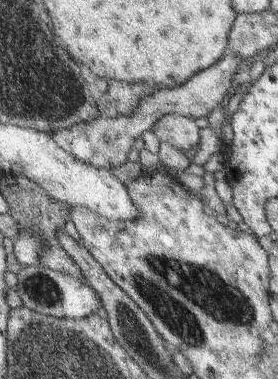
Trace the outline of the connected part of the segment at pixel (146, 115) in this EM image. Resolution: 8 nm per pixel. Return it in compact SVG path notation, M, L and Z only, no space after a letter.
M228 50L215 66L197 73L184 85L176 86L175 89L157 90L153 95L139 98L139 104L127 116L117 118L99 116L90 121L59 128L49 135L56 144L85 163L94 164L104 169L121 166L129 160L129 154L133 150L133 140L137 140L145 132L152 131L157 121L163 116L177 113L192 119L203 118L203 116L209 116L217 106L224 105L228 98L231 80L233 80L235 73L239 72L237 68L239 68L239 64L241 65L241 61L243 63L243 60L233 51Z

